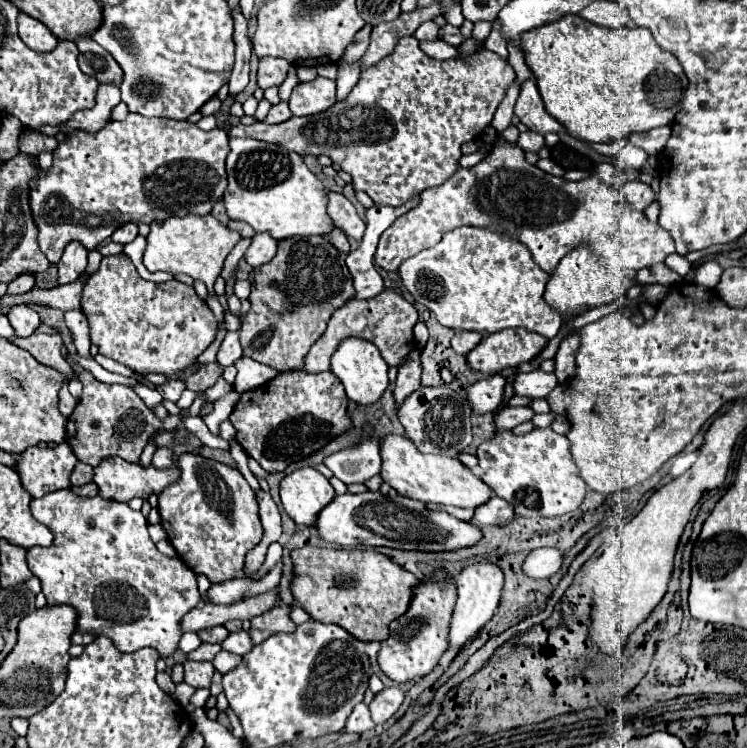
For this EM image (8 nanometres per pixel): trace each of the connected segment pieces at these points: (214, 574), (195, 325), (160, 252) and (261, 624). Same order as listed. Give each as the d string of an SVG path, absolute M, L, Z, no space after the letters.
M182 454L178 466L180 478L158 494L158 512L170 544L190 570L206 574L210 582L244 576L244 556L262 540L258 502L250 484L236 468L200 454Z
M126 254L102 258L100 268L90 276L90 280L84 286L80 310L90 322L90 340L100 348L100 354L140 374L176 376L182 368L198 360L198 356L212 344L216 334L216 318L208 304L196 296L192 286L186 286L178 280L162 284L148 282L140 278L132 260Z
M188 214L188 216L170 216L166 222L152 222L150 234L146 236L146 252L144 252L144 266L150 272L166 270L172 274L188 274L194 280L202 280L206 284L210 295L216 295L214 283L220 276L222 264L230 250L242 236L232 232L224 224L220 224L212 214Z
M276 606L276 608L272 608L272 610L268 610L268 612L252 618L250 624L252 626L250 626L248 634L250 634L250 638L252 638L254 644L262 642L264 638L268 638L274 632L290 632L296 626L288 618L288 606Z

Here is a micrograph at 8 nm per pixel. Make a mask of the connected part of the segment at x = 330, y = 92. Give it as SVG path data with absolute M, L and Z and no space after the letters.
M314 78L294 86L290 96L290 110L294 116L312 116L328 110L336 102L336 82L330 78Z

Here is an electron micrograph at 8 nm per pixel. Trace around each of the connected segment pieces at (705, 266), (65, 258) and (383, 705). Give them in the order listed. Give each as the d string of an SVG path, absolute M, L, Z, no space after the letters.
M708 260L708 262L702 262L702 264L696 264L690 272L690 280L694 284L700 284L708 290L712 290L716 284L718 284L718 278L722 274L722 268L718 266L718 262L714 260Z
M70 242L58 262L58 282L60 284L70 284L78 280L78 276L86 270L86 260L88 260L88 248L82 246L80 242Z
M384 688L382 692L378 692L374 696L374 700L370 702L370 712L372 712L372 720L376 724L386 722L402 704L404 700L404 692L400 688Z

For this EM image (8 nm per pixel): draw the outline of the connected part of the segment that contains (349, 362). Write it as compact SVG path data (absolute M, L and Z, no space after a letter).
M348 336L340 340L336 352L330 358L330 370L344 384L348 398L362 406L376 402L388 386L388 364L382 360L378 348L370 340L364 340L358 336Z

